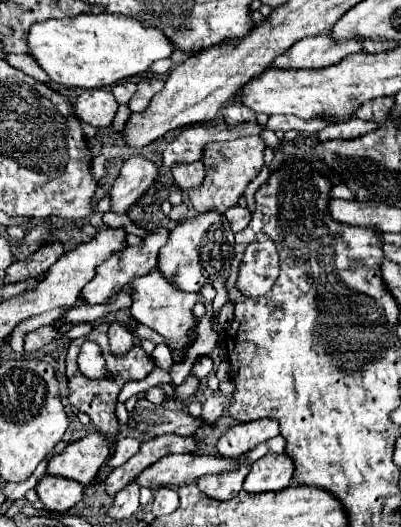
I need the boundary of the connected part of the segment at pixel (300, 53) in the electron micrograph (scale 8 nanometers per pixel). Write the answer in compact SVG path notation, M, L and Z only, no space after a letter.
M331 32L309 36L291 46L289 52L275 58L275 68L299 70L299 68L325 68L341 62L345 56L365 52L357 40L335 42Z

